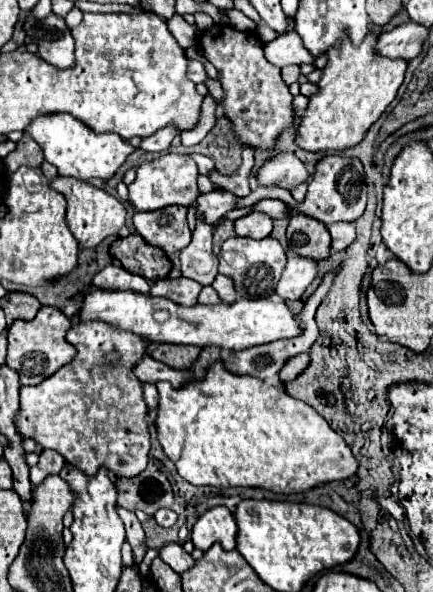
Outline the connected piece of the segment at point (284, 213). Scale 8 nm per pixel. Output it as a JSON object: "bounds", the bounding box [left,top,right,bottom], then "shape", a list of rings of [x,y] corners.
{"bounds":[254,199,292,219],"shape":[[[262,199],[254,205],[254,211],[262,211],[262,213],[270,215],[272,219],[284,219],[284,217],[290,217],[290,213],[292,213],[292,209],[280,199]]]}

